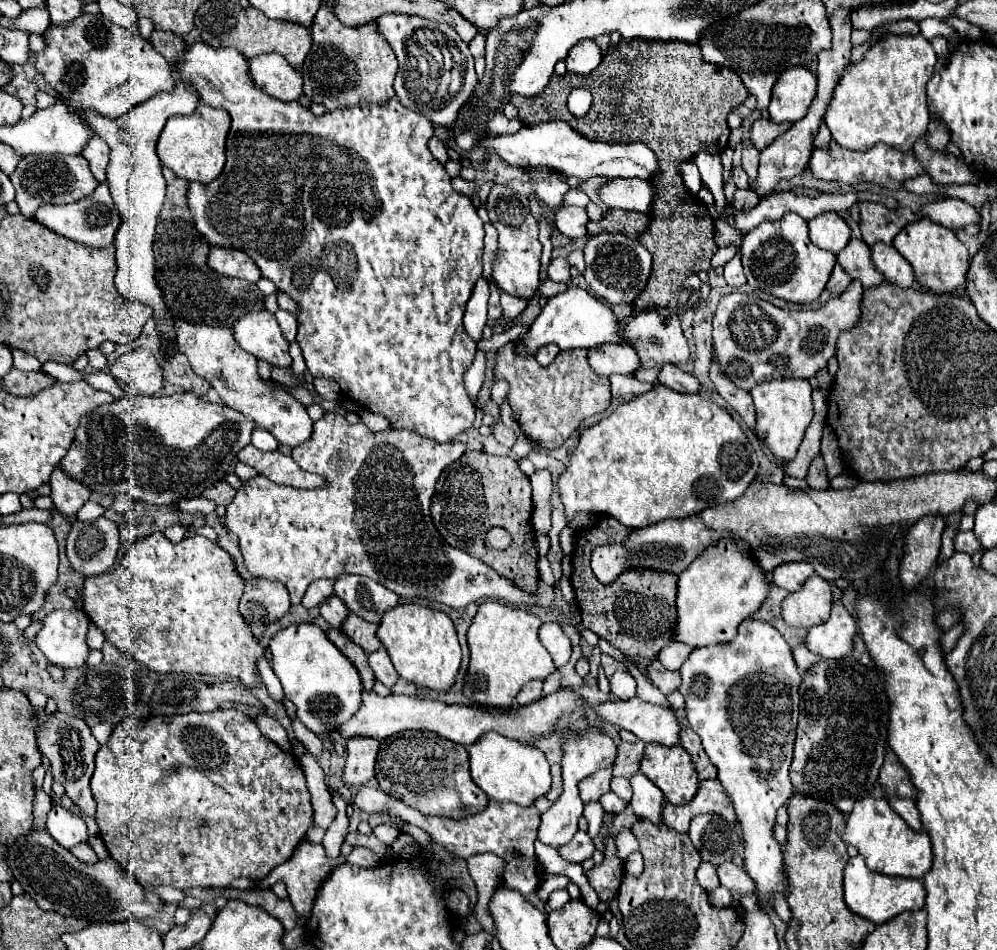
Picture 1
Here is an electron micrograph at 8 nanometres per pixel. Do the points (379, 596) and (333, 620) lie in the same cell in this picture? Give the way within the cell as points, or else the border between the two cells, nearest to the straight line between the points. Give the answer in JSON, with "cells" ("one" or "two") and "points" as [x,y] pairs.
{"cells":"two","points":[[333,595],[336,595],[338,598],[340,598],[340,600],[344,601],[344,604],[346,604],[346,606],[349,608],[349,612]]}

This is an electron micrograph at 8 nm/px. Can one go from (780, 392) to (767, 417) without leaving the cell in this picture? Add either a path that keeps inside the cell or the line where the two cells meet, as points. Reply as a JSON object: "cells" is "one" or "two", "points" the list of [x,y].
{"cells":"one","points":[[774,405]]}

